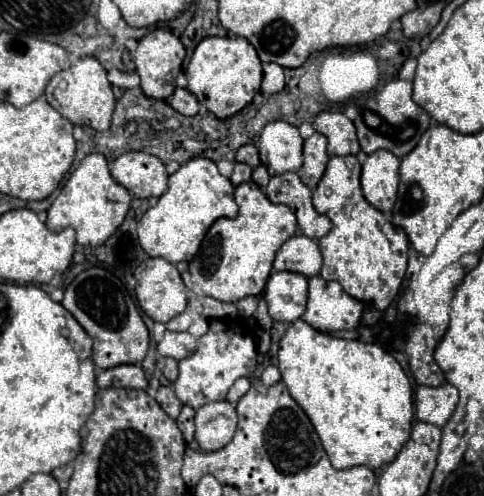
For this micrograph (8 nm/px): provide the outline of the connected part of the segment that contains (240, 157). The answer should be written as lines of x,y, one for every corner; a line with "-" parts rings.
244,144
238,152
236,152
236,162
244,162
244,164
250,164
252,168
260,164
258,160
258,148
254,144

